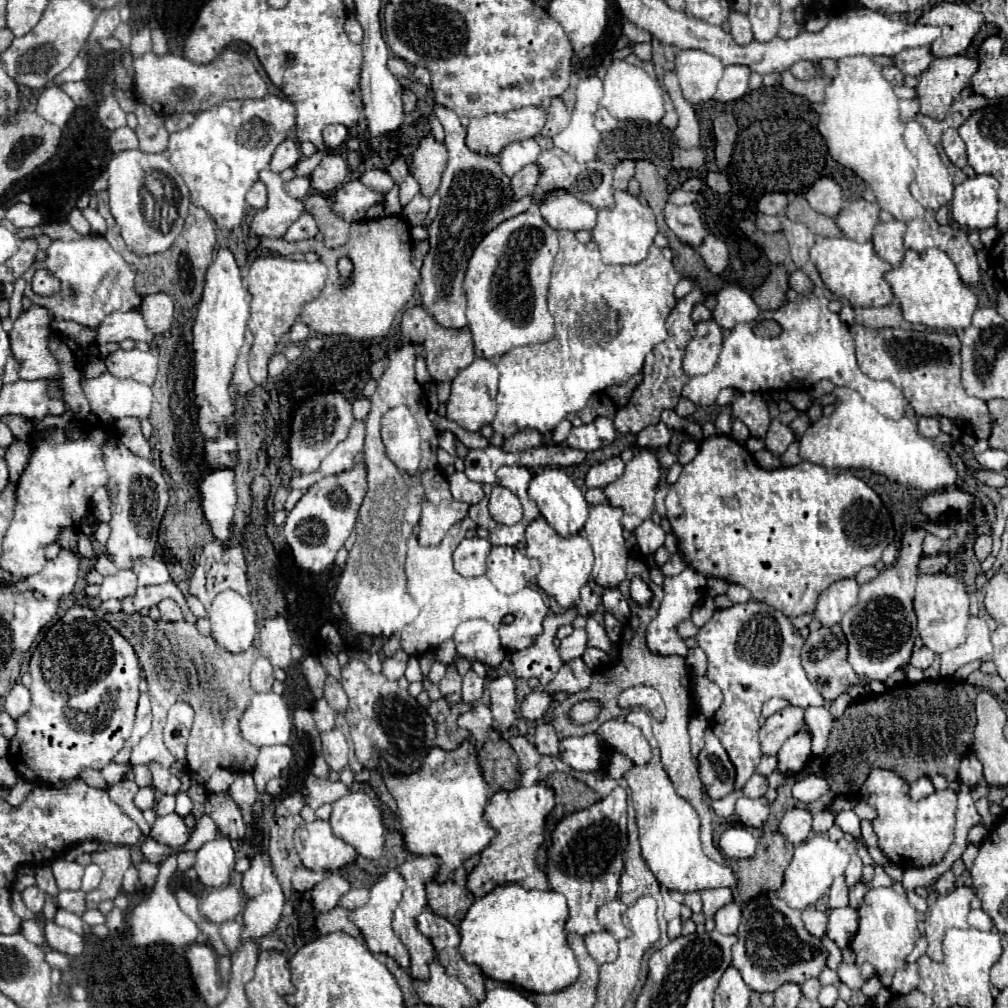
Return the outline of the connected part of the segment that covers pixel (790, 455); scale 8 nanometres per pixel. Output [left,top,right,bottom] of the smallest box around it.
[780,440,800,466]

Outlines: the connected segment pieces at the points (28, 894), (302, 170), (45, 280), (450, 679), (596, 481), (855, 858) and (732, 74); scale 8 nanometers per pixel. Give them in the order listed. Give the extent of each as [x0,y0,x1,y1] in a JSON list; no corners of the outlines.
[[22,886,44,914],[296,150,330,176],[32,270,60,296],[440,664,462,704],[586,456,624,488],[844,852,862,888],[714,66,750,102]]

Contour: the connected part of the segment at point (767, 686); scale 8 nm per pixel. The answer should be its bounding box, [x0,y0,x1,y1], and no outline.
[696,600,822,788]

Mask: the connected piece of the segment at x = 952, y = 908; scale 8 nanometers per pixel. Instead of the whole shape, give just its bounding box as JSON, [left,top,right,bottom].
[924,886,992,962]

